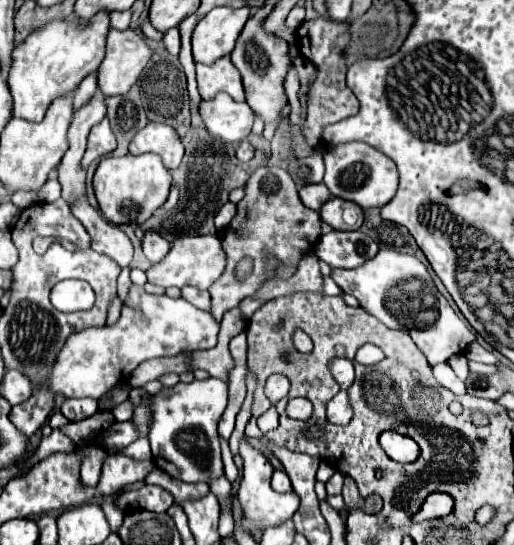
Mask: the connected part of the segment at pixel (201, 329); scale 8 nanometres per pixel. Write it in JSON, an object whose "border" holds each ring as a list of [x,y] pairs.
{"border":[[[131,285],[117,323],[71,333],[43,385],[55,395],[99,399],[117,383],[127,381],[143,361],[171,357],[181,351],[211,349],[217,343],[217,333],[219,323],[207,311],[193,307],[185,299],[149,295],[143,287]]]}

